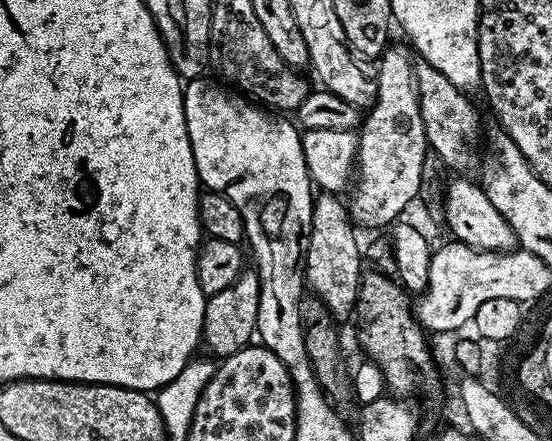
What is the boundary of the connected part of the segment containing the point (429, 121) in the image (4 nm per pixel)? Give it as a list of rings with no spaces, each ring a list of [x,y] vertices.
[[[418,59],[413,62],[415,87],[418,88],[418,97],[420,105],[420,113],[423,116],[424,131],[427,132],[427,143],[429,148],[434,149],[436,154],[446,164],[447,170],[453,171],[458,175],[470,175],[470,173],[479,168],[480,165],[480,149],[474,146],[474,140],[478,137],[478,111],[473,103],[466,98],[467,94],[459,89],[457,85],[452,83],[452,79],[448,79],[448,75],[444,75],[440,71],[436,71],[436,67],[432,67],[424,60]]]

